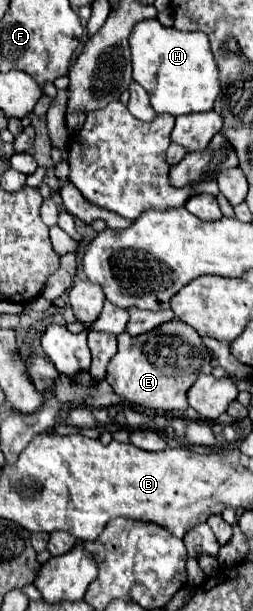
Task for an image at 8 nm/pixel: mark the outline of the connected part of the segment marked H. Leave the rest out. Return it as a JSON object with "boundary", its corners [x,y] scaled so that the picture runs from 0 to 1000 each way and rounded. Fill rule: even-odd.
{"boundary":[[[569,31],[542,38],[514,56],[522,80],[522,126],[593,155],[593,169],[617,185],[672,185],[688,191],[743,185],[806,185],[846,178],[846,165],[870,155],[870,129],[854,113],[854,97],[838,93],[822,57],[798,51],[704,51],[688,43],[648,44],[625,31]]]}

